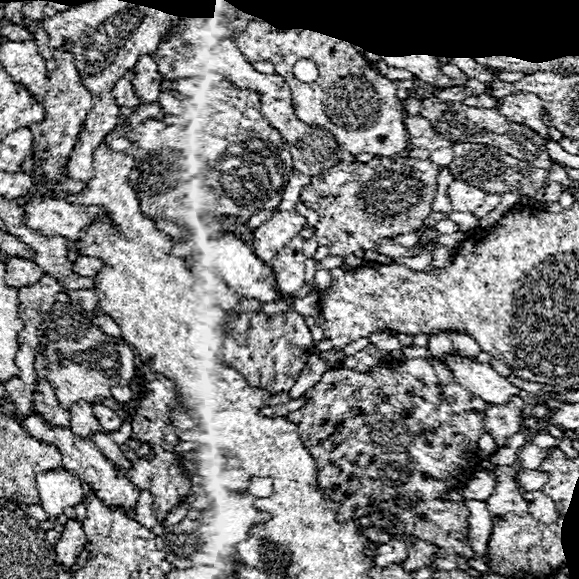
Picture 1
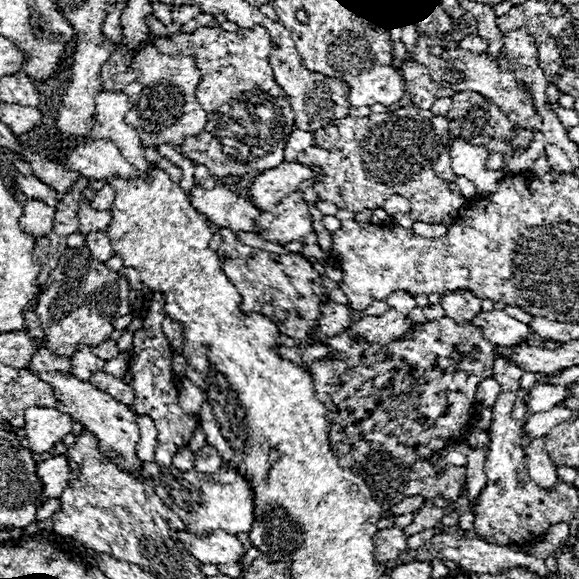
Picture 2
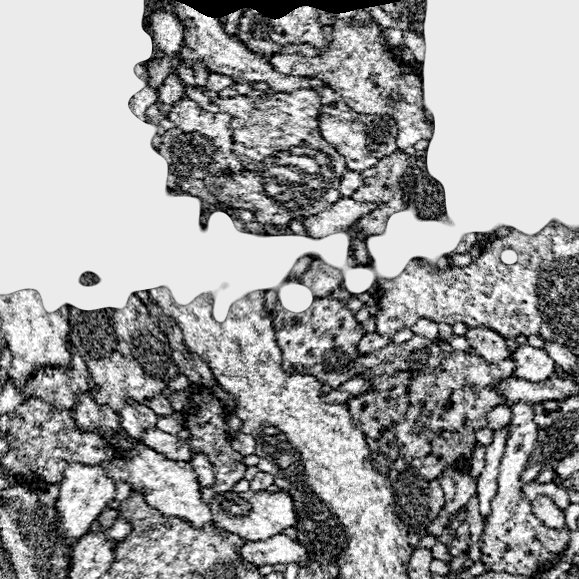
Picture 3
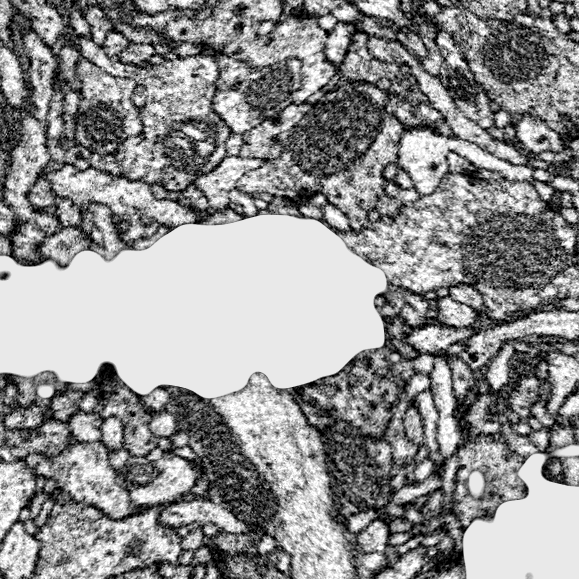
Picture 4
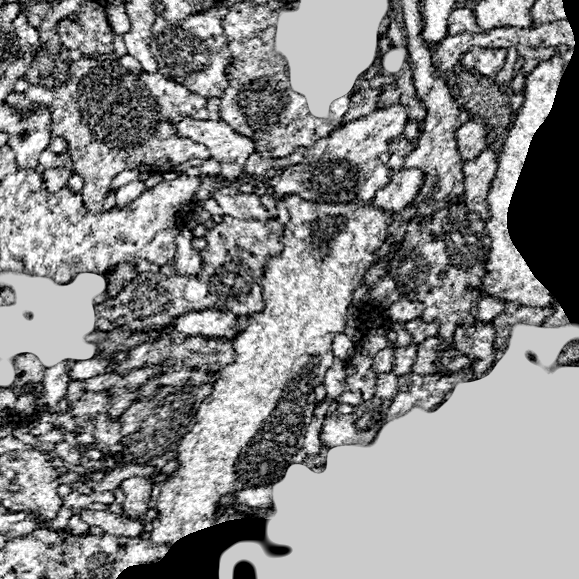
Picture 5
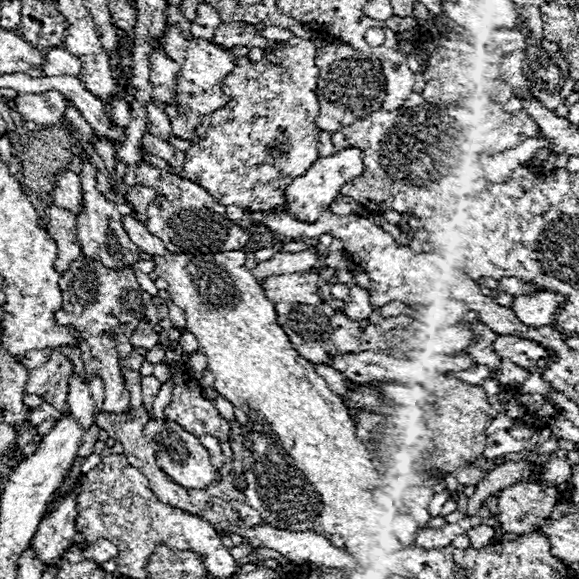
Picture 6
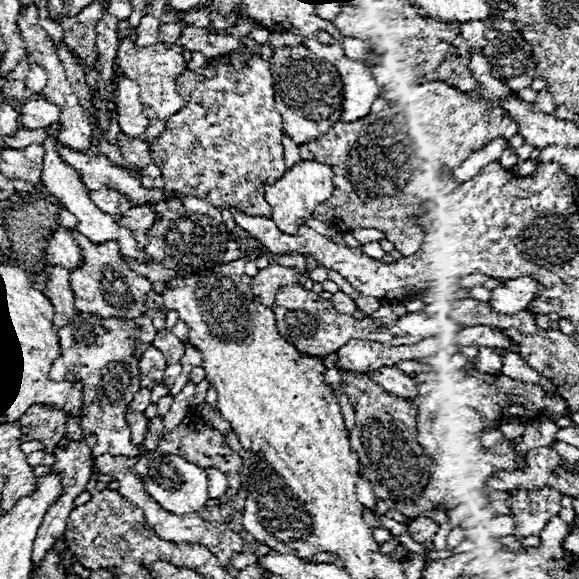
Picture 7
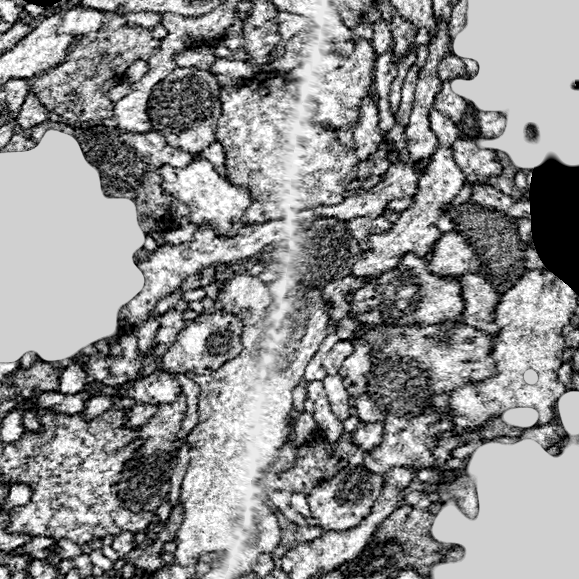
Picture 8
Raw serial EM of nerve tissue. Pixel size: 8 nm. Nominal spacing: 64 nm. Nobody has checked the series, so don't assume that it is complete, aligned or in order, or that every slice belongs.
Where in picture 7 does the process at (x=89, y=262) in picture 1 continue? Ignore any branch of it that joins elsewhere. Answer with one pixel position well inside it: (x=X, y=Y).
(x=139, y=219)

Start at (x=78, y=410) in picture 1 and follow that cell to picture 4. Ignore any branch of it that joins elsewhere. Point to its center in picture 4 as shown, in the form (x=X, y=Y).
(x=64, y=406)

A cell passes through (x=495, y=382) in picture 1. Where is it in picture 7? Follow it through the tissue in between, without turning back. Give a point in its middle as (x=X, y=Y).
(x=514, y=297)

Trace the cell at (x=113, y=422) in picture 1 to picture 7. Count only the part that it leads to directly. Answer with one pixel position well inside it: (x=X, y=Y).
(x=153, y=366)

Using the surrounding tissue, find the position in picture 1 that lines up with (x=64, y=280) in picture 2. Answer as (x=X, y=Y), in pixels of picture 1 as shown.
(x=55, y=335)

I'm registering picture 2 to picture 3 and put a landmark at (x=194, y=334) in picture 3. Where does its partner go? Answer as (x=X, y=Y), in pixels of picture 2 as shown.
(x=146, y=271)

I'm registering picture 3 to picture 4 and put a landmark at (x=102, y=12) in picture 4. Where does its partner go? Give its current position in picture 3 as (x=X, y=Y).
(x=207, y=55)

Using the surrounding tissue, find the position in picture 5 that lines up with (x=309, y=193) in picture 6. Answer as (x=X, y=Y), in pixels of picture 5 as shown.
(x=228, y=147)

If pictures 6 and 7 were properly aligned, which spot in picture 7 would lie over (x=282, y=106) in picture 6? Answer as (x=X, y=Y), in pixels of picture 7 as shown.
(x=240, y=106)

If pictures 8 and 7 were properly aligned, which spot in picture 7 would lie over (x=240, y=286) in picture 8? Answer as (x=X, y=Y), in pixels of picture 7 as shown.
(x=277, y=276)

